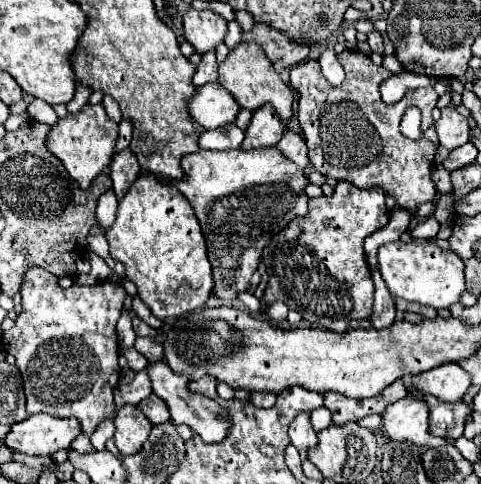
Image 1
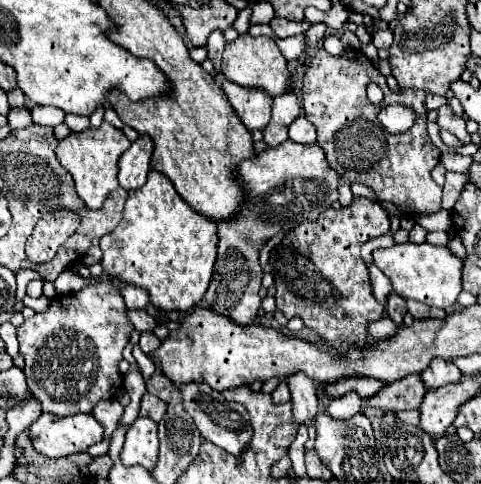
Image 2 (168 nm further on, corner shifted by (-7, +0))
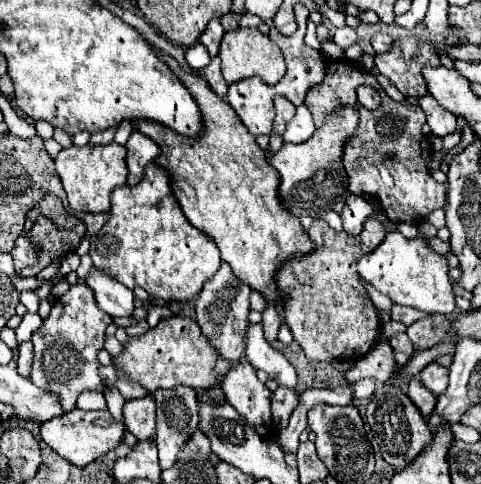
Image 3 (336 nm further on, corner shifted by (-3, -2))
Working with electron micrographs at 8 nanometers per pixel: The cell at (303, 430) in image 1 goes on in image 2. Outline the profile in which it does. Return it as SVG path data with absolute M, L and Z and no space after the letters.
M296 373L286 379L292 393L292 415L298 423L312 423L318 415L318 397L314 389L314 381L306 375Z

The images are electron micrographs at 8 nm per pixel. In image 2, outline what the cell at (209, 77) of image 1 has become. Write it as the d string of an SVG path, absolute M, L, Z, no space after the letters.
M214 31L210 37L208 37L208 59L214 63L214 69L216 73L220 73L220 65L222 65L222 51L224 51L224 35L220 31Z

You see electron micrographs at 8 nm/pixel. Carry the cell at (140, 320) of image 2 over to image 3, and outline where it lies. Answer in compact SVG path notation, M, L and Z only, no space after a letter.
M90 269L86 277L86 285L94 291L96 303L102 311L106 311L112 317L130 317L134 311L134 293L118 283L116 279L110 279L108 273L100 269Z

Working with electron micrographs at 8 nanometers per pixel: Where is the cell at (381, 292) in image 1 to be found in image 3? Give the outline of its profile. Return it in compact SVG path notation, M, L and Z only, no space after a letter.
M394 305L392 307L392 319L400 321L404 325L412 325L414 321L424 319L424 317L426 315L422 311L416 311L416 309L410 309L410 307L402 307L402 305Z

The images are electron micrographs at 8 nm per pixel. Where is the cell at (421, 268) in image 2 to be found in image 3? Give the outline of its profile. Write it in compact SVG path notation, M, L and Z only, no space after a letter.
M388 231L384 241L372 253L358 259L358 275L374 289L388 295L396 305L414 307L430 315L450 315L456 309L448 261L444 255L432 251L422 237L406 239L400 231Z

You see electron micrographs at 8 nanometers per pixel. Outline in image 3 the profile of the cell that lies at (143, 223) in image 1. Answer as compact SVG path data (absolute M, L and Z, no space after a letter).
M150 163L144 171L144 179L130 187L122 185L112 191L112 207L110 207L110 219L104 223L104 227L90 237L90 257L94 261L94 267L108 273L128 289L142 287L146 289L152 297L160 297L164 301L190 301L194 299L204 281L210 279L218 267L220 267L220 251L210 239L196 231L188 219L184 217L172 187L170 187L170 175L164 167L158 167L156 163Z

